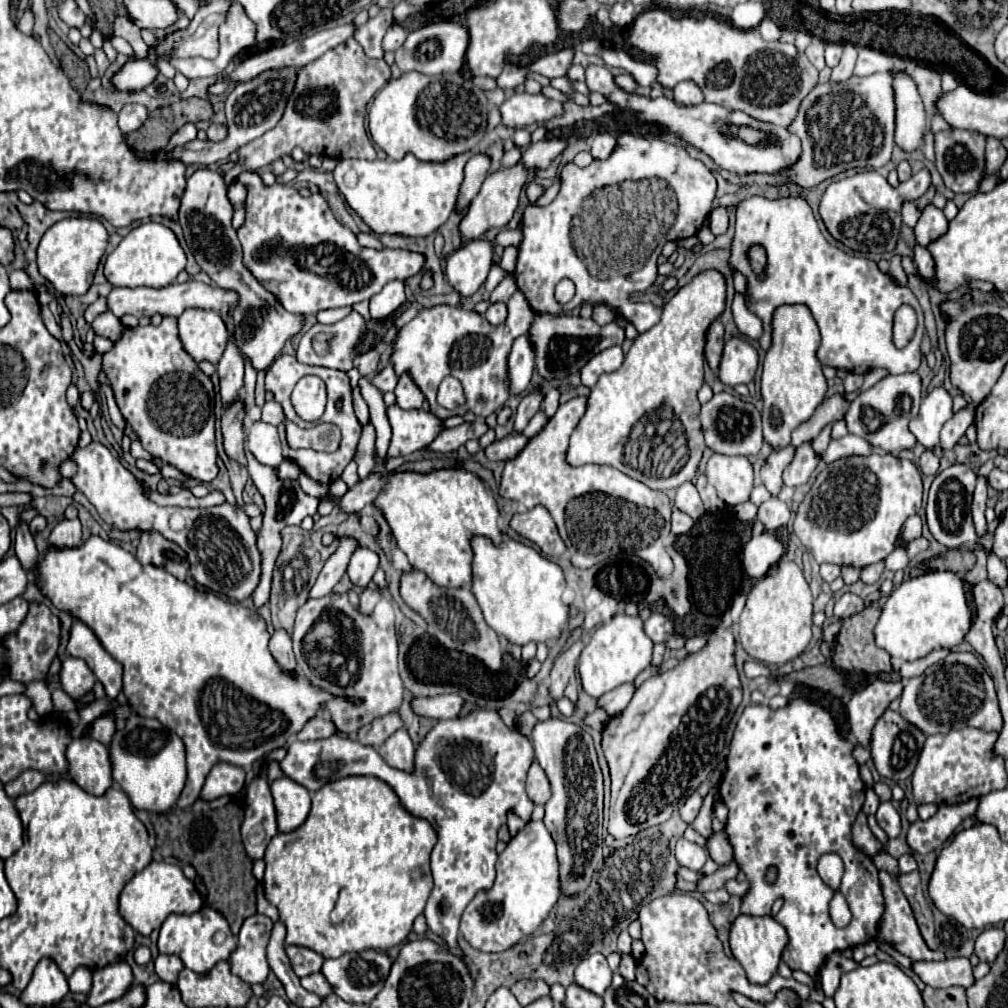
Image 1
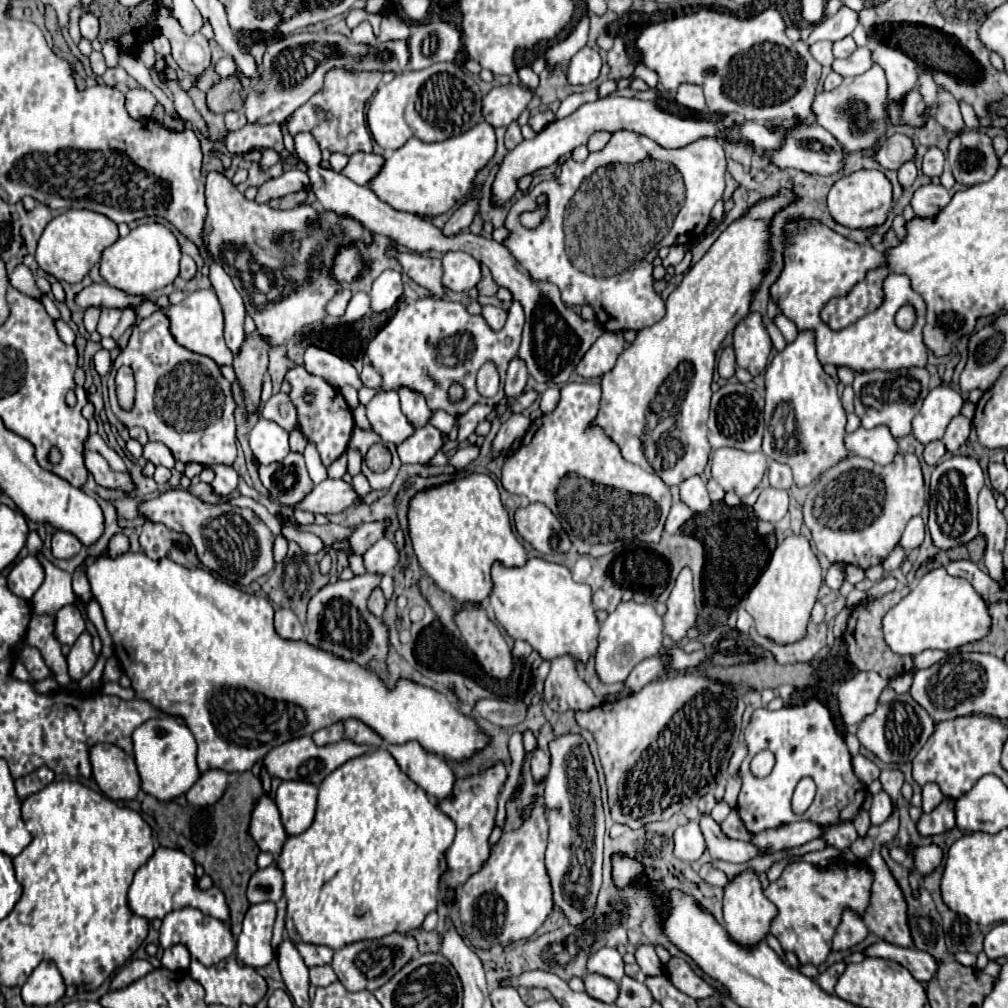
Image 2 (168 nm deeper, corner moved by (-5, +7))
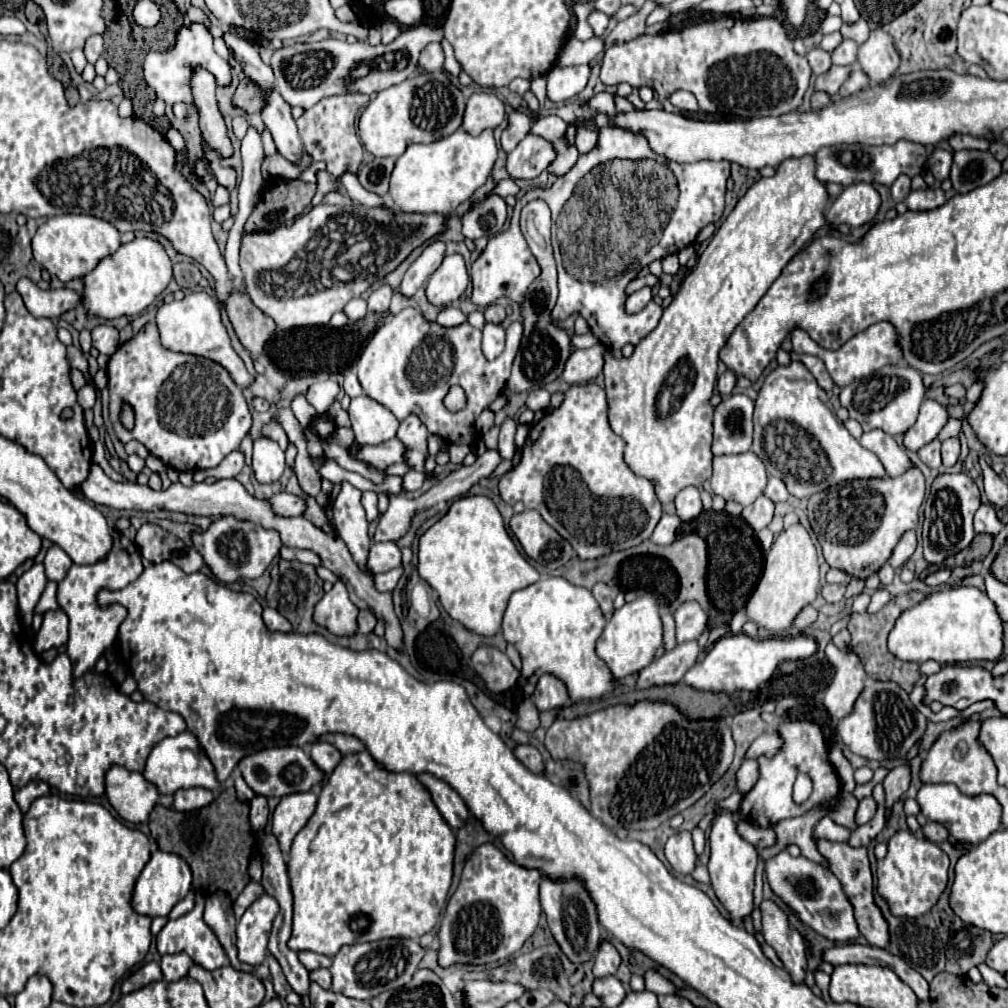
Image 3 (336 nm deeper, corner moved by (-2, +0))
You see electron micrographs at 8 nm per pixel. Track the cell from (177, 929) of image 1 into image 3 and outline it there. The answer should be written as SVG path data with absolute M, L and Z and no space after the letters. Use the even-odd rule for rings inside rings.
M200 888L195 891L195 908L189 912L189 914L183 914L179 916L177 920L169 920L165 924L165 928L159 932L156 936L156 947L161 955L175 954L175 952L185 952L189 954L189 958L193 958L195 964L203 966L205 970L217 970L225 964L227 956L225 956L225 950L223 946L219 944L215 932L203 922L203 913L205 905L205 896Z

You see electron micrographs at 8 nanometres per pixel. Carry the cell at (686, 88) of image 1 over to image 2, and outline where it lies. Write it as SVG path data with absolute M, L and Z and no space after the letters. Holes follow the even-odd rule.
M680 85L678 93L676 93L676 101L688 109L694 109L698 113L708 113L708 107L704 103L704 93L698 85Z

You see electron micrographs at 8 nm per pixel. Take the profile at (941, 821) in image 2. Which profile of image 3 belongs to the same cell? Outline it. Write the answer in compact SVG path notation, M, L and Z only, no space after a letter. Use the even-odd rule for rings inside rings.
M927 822L927 826L923 826L923 834L925 834L925 838L929 838L935 844L945 842L949 838L947 828L941 826L941 824L937 824L937 822Z

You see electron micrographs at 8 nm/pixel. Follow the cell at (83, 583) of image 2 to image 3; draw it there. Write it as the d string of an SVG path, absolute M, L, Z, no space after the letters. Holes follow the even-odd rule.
M113 534L113 538L115 538L113 550L109 552L109 556L105 560L101 560L97 564L89 564L89 566L73 564L69 568L67 576L63 578L63 582L59 582L57 602L59 602L59 608L69 618L67 654L71 658L75 678L81 678L85 672L93 670L95 662L105 652L105 646L111 646L115 642L117 630L127 616L127 610L121 604L109 604L109 606L101 608L97 602L97 594L101 590L121 590L127 584L131 584L133 580L137 580L143 572L141 554L139 554L137 544L127 540L121 534Z

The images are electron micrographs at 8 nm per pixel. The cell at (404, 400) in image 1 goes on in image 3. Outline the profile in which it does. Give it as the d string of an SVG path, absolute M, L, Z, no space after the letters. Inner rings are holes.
M411 414L409 418L405 418L405 422L401 422L397 438L401 440L401 444L407 448L403 452L403 462L417 472L423 472L425 466L425 458L427 458L427 428L425 424Z

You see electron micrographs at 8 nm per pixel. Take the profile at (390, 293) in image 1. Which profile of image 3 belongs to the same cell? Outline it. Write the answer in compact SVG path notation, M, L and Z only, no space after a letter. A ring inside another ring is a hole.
M383 284L381 288L377 288L375 292L371 292L369 296L369 310L371 312L387 312L389 310L389 302L391 302L391 296L393 296L393 290L391 286Z

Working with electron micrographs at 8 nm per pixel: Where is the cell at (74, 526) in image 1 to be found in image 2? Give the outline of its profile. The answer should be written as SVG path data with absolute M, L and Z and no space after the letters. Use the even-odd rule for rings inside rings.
M56 531L52 535L52 555L56 559L70 559L82 549L82 543L78 537L70 531Z

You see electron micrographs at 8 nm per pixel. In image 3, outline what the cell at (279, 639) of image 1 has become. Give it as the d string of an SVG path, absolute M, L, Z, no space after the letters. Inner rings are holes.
M263 608L263 622L269 630L277 630L277 632L291 632L289 620L283 618L277 610L273 608Z

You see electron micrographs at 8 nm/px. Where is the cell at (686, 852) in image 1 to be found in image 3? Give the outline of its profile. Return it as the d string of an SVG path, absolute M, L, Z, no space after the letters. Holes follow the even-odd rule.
M677 832L665 844L665 856L671 868L679 874L691 874L697 862L697 854L693 850L691 832Z

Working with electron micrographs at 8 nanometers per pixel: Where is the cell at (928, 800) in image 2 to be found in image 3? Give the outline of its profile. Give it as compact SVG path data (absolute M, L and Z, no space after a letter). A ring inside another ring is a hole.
M923 784L921 790L917 792L915 800L919 802L921 812L929 820L941 822L949 830L951 838L955 838L955 840L977 844L977 842L983 842L985 838L989 838L1001 826L1001 806L993 796L987 796L987 794L969 798L969 796L961 794L959 788L953 784Z

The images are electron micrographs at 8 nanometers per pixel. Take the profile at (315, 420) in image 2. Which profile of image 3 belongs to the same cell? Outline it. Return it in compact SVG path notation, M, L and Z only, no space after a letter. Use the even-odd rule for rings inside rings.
M321 416L313 422L313 428L315 428L315 432L317 432L321 438L329 438L329 436L333 434L333 430L335 430L333 422L325 422L325 418L321 418Z

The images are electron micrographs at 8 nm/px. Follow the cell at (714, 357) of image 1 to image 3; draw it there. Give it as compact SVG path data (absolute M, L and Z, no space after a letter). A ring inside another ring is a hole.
M731 370L721 374L719 380L717 380L717 388L719 388L721 396L729 396L733 392L733 388L735 388L735 374Z

